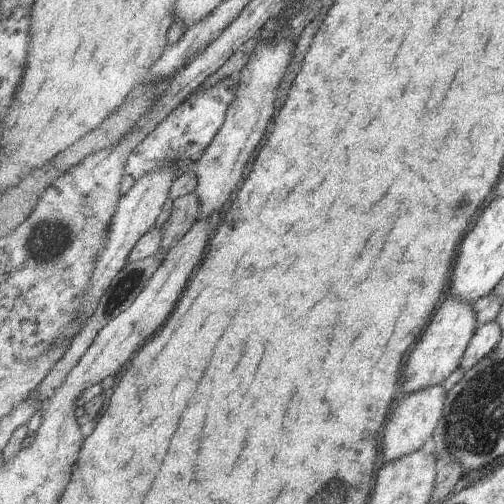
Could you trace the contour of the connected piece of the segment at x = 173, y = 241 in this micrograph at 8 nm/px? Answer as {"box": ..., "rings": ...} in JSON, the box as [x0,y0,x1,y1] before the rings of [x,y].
{"box":[159,193,201,252],"rings":[[[195,193],[185,195],[173,201],[170,216],[162,226],[163,242],[159,252],[169,252],[187,232],[193,228],[201,214],[201,200]]]}

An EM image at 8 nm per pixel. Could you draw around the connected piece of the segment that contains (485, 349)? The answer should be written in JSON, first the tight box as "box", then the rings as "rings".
{"box":[461,321,502,372],"rings":[[[497,321],[478,327],[475,336],[471,339],[470,347],[463,357],[461,369],[469,372],[477,364],[481,364],[483,358],[487,358],[492,350],[499,346],[502,339],[502,330]]]}

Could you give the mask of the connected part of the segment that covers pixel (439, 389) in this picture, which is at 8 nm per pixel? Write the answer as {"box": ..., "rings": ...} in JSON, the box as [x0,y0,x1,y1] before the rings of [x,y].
{"box":[381,385,448,464],"rings":[[[443,385],[431,386],[421,392],[406,394],[399,399],[395,406],[395,414],[391,416],[385,432],[383,432],[383,457],[381,464],[405,458],[413,452],[429,447],[435,430],[439,427],[440,420],[446,408],[448,392],[445,392]]]}

